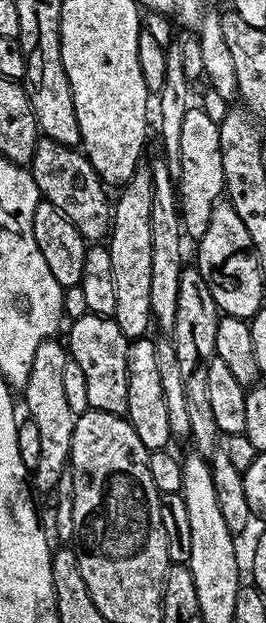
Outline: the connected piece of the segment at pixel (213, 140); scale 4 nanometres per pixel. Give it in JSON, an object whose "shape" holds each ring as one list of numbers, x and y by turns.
{"shape":[[189,107,186,118,182,120,180,151,180,170,178,173,178,195,180,198,180,223,185,237,198,242,210,226,210,214,214,206,221,203,225,195,224,175,222,174,222,147,219,141,219,124,204,113,203,107]]}

